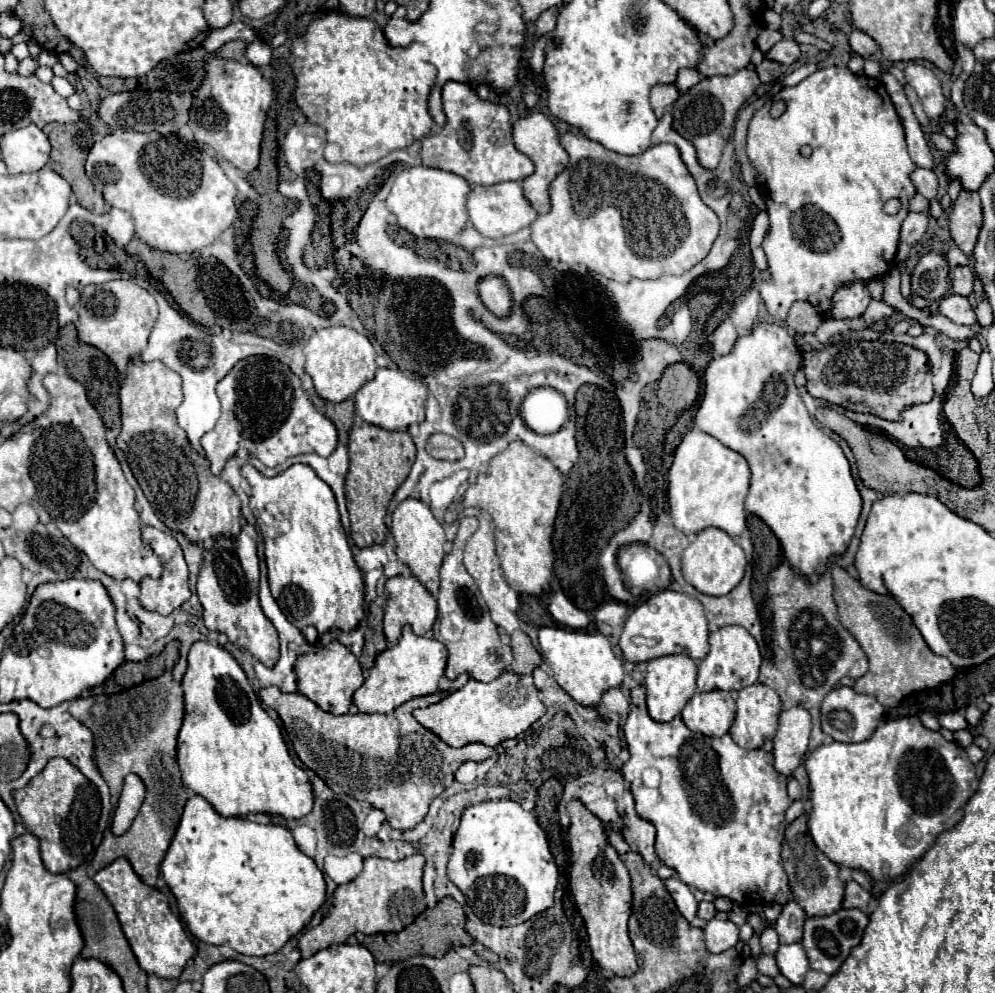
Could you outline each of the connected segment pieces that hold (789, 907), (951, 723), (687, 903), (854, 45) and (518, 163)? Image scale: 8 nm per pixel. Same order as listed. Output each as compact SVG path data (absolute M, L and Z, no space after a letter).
M795 900L787 902L775 922L775 932L779 934L779 942L781 944L793 944L793 942L801 942L803 936L803 920L805 920L805 912L803 908L799 908L799 904Z
M947 712L947 714L939 714L937 716L939 724L951 732L957 732L957 730L965 730L967 728L967 720L959 714L959 712Z
M675 876L669 878L669 880L665 880L665 888L667 888L667 892L673 896L679 912L691 922L691 920L697 916L697 900L695 900L691 888L689 888L687 884L683 884L683 882L681 882L679 878L675 878Z
M853 30L851 34L849 34L849 46L851 46L851 50L855 52L855 54L859 54L861 58L871 58L877 50L879 50L879 46L877 46L877 42L871 38L871 36L867 36L865 32L861 32L861 30Z
M447 82L443 88L447 124L441 134L421 140L423 166L463 176L469 184L491 186L507 180L523 180L533 174L533 162L513 146L509 110L501 104L481 100L469 84Z

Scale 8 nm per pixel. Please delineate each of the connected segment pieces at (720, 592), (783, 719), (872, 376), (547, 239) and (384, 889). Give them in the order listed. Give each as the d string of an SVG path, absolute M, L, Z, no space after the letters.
M719 528L701 530L683 552L685 580L707 596L725 596L727 592L731 592L741 582L745 574L745 566L747 566L747 558L741 546L727 532Z
M793 706L779 714L779 728L773 738L775 770L791 776L807 752L811 732L811 716L803 706Z
M851 340L823 350L803 352L801 370L807 376L807 392L845 410L873 414L883 420L901 420L901 412L913 404L933 400L931 364L923 350L899 342Z
M571 132L561 136L561 144L569 154L567 174L559 174L549 186L549 214L537 216L531 224L531 240L547 260L583 264L589 272L617 282L631 282L633 278L651 280L663 274L679 276L709 254L719 234L719 218L699 198L695 180L691 180L673 144L655 144L637 156L611 152L599 142Z
M413 854L403 860L383 860L377 856L363 860L361 874L349 884L341 884L333 894L333 908L323 918L323 922L315 928L309 928L301 934L297 948L301 950L301 958L309 958L315 952L331 946L343 944L351 934L385 934L385 932L401 932L407 928L427 906L423 902L423 864L425 858L421 854Z

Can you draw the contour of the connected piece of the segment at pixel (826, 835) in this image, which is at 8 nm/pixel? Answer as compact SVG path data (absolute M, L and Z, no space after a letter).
M907 716L907 718L897 718L897 720L889 720L883 722L877 730L875 736L871 736L871 740L859 742L859 744L843 744L843 742L831 742L831 744L823 744L819 746L815 752L811 752L811 756L807 758L807 772L809 772L809 782L811 782L811 814L809 814L809 832L813 836L813 842L817 844L817 848L835 864L839 866L847 866L847 868L861 868L865 870L873 880L887 880L887 878L897 878L901 876L915 860L919 860L935 842L935 838L945 832L951 830L961 818L963 818L963 806L967 804L967 800L977 792L979 780L975 774L975 766L969 762L965 748L959 746L957 742L947 742L939 732L933 732L929 728L925 728L921 724L921 720L917 716Z

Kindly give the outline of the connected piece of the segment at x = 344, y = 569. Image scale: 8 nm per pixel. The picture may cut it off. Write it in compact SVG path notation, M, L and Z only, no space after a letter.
M247 464L241 476L253 492L249 508L263 534L269 588L281 612L299 630L307 626L313 626L317 634L325 634L331 626L343 632L353 630L365 617L365 584L339 522L331 488L307 464L293 464L275 478L265 478Z

